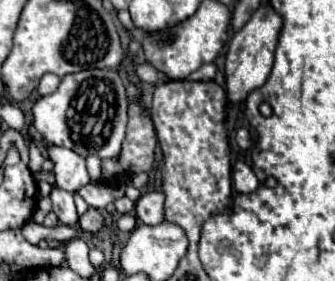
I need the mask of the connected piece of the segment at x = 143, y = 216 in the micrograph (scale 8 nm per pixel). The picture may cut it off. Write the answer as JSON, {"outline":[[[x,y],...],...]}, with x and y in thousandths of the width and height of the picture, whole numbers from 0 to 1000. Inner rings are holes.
{"outline":[[[475,680],[421,694],[415,715],[403,722],[403,772],[427,801],[475,801],[487,786],[487,715],[493,694]]]}

